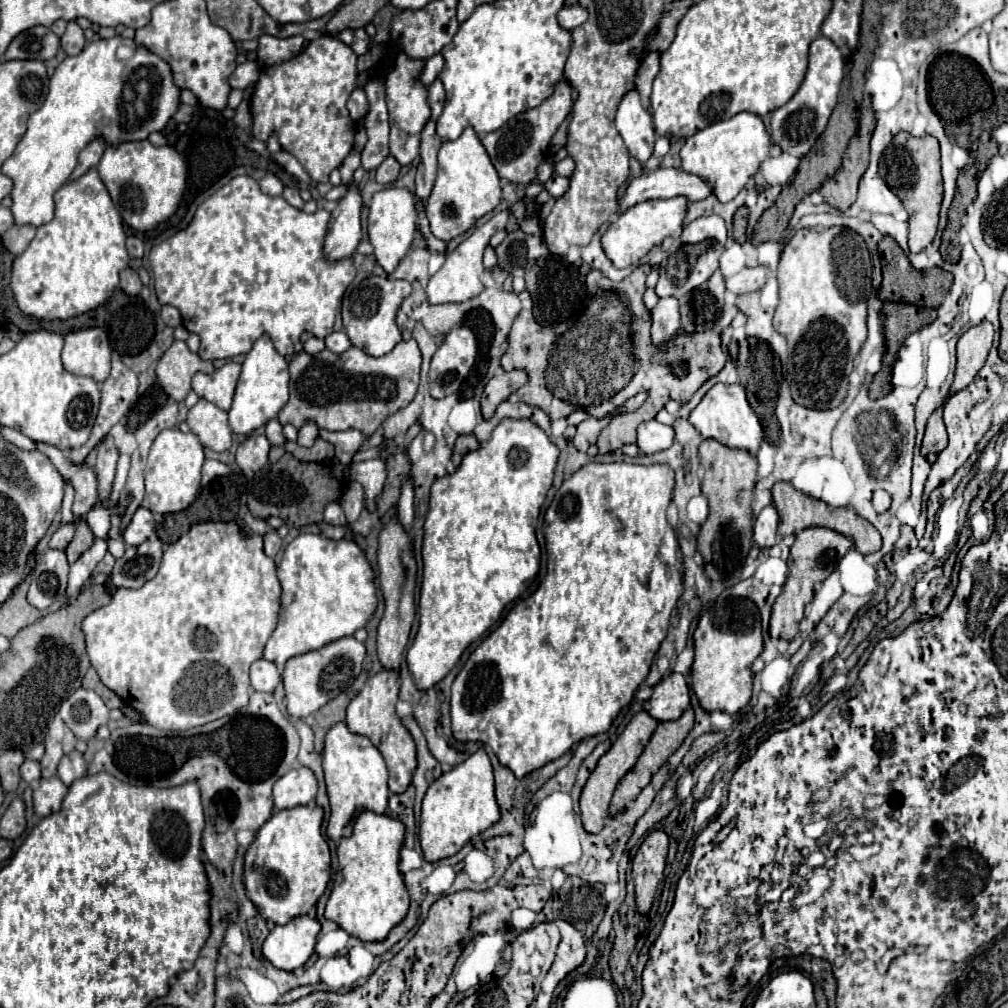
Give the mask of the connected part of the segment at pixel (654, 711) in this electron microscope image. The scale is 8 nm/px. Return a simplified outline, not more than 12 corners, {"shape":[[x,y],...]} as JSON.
{"shape":[[671,673],[653,687],[647,713],[675,721],[689,707],[685,675]]}

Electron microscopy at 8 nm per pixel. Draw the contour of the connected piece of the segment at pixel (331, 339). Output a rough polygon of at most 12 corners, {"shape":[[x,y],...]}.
{"shape":[[343,331],[325,337],[325,345],[333,353],[343,353],[351,341]]}

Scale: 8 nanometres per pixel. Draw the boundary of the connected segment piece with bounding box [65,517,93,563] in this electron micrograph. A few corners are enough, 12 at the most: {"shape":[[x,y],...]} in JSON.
{"shape":[[85,517],[75,519],[75,537],[65,549],[69,563],[91,547]]}

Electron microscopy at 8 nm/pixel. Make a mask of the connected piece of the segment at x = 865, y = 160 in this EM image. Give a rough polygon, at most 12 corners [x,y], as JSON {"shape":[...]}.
{"shape":[[871,97],[861,101],[859,131],[843,165],[819,189],[839,211],[857,197],[875,129]]}

